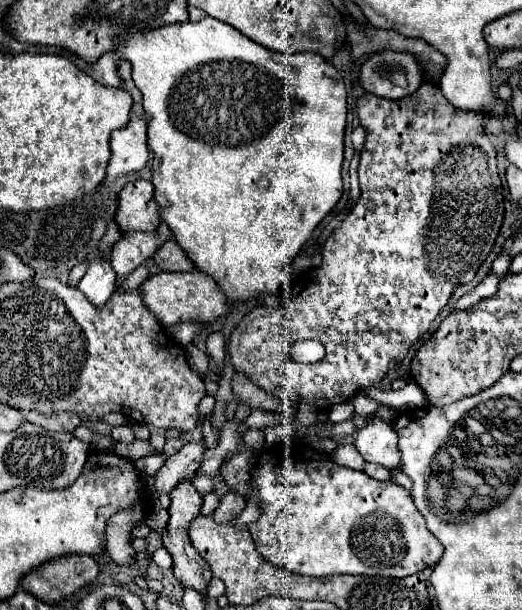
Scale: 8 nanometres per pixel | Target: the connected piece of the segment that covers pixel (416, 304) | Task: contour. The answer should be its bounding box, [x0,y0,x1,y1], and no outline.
[230,83,504,413]

